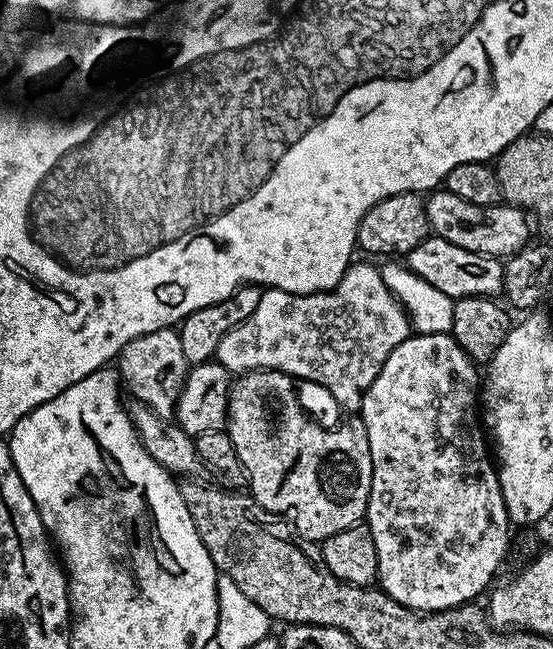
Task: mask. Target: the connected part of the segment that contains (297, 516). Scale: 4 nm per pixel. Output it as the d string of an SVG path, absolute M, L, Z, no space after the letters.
M245 372L233 383L228 395L226 431L238 450L238 458L248 475L247 487L263 511L282 516L307 540L323 542L347 528L357 527L365 519L372 481L370 442L363 427L323 428L304 413L296 397L297 385L285 372Z

